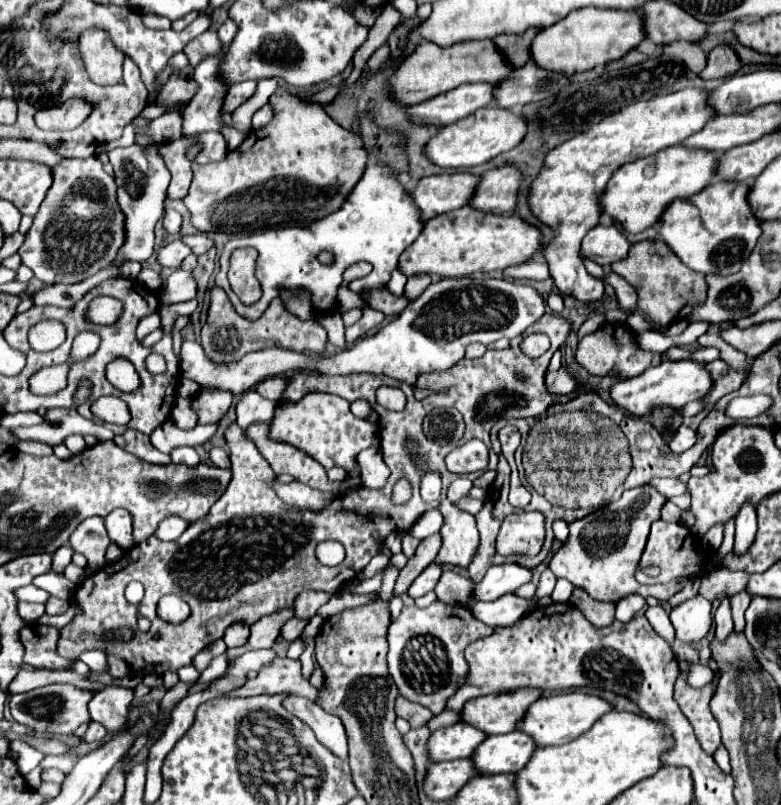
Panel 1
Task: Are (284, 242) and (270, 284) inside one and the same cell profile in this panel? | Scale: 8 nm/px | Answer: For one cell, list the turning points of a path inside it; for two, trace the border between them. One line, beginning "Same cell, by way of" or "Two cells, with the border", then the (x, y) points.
Same cell, by way of (278, 263)

